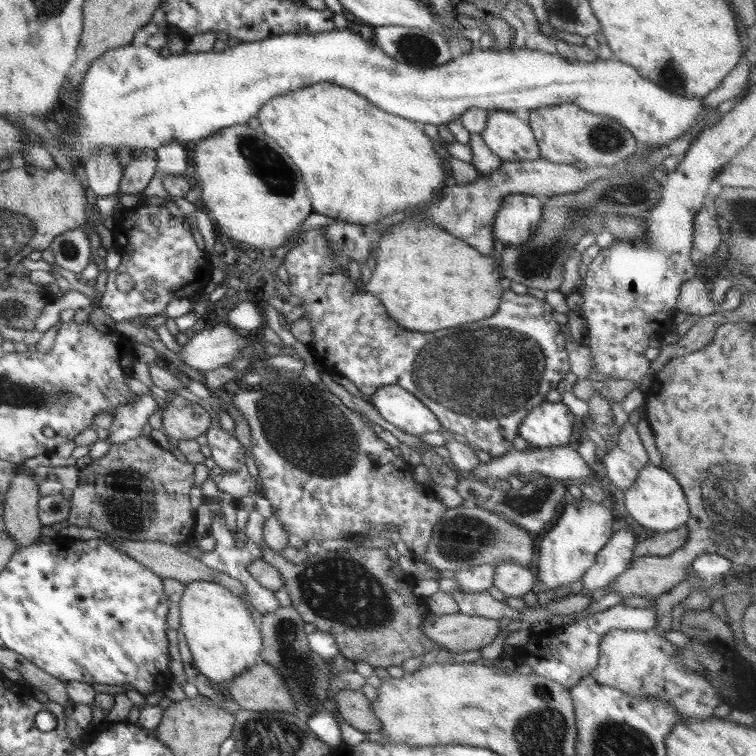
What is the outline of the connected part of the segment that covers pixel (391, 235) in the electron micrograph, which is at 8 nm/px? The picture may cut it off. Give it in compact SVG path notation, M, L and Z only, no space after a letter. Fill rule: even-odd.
M408 212L402 222L382 236L377 251L376 266L372 277L365 284L365 291L380 298L389 317L408 330L436 332L459 327L492 316L500 306L503 289L499 284L496 259L482 255L471 244L436 224L416 222Z

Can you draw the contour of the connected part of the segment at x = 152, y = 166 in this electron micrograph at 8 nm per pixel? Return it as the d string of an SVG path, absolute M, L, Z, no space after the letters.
M148 148L124 168L119 191L126 195L141 193L150 184L154 174L156 174L156 153Z

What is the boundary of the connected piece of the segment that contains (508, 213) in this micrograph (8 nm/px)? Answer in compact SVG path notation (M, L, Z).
M508 194L503 199L500 210L496 212L492 238L500 240L504 246L524 243L536 231L540 219L544 199L530 194Z

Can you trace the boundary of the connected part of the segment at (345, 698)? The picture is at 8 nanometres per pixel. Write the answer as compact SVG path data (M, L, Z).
M362 690L340 691L335 695L336 708L346 723L364 733L377 732L382 728L380 719L372 713L370 700Z

